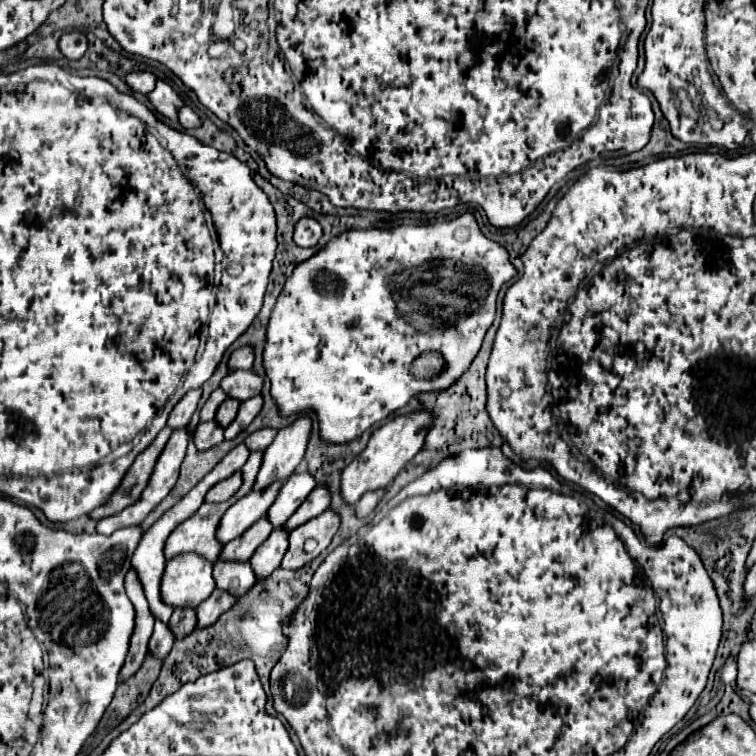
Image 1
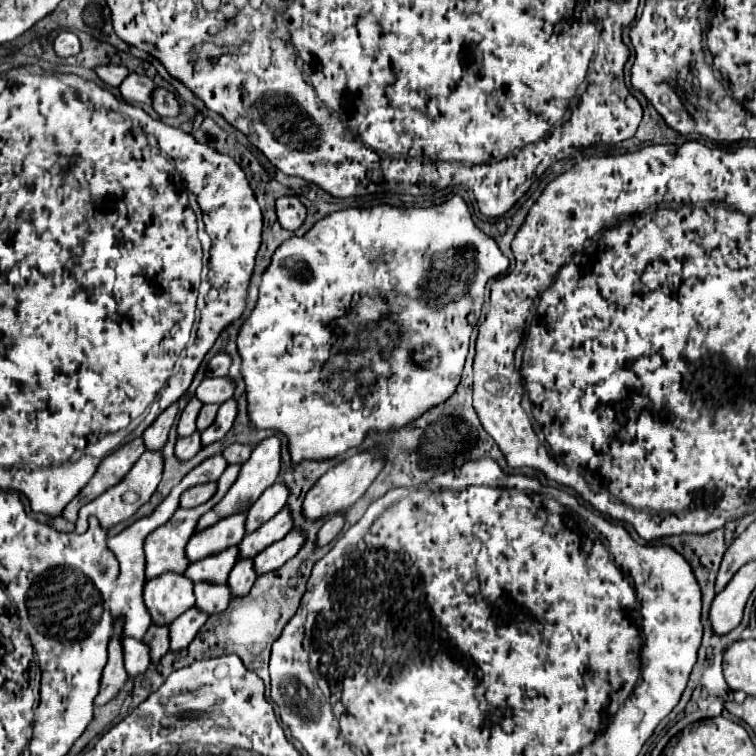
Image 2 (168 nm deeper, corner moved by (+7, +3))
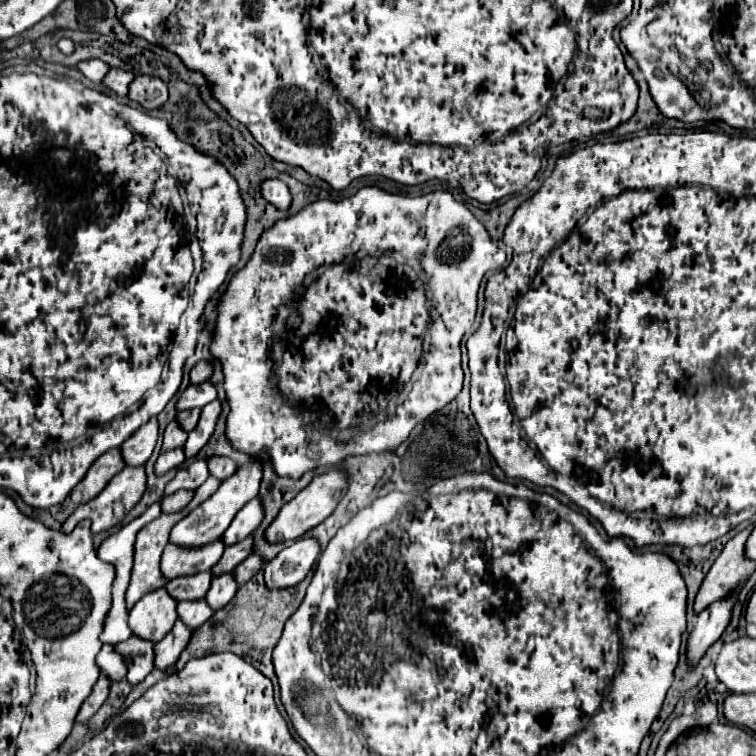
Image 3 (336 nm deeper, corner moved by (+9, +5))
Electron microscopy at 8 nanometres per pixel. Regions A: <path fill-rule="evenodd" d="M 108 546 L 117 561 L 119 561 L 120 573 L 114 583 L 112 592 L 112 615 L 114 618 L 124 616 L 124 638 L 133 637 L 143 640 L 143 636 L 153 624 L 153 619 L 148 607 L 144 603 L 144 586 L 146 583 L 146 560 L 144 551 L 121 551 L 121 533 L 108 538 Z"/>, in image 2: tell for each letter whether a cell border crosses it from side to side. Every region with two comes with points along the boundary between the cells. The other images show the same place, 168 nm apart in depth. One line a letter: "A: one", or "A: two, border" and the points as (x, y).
A: one

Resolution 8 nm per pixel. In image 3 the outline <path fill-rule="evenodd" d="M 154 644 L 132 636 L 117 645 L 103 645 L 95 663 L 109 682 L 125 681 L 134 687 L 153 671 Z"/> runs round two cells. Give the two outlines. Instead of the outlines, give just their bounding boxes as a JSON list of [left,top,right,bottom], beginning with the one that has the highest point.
[[114,636,154,687],[95,644,127,682]]

